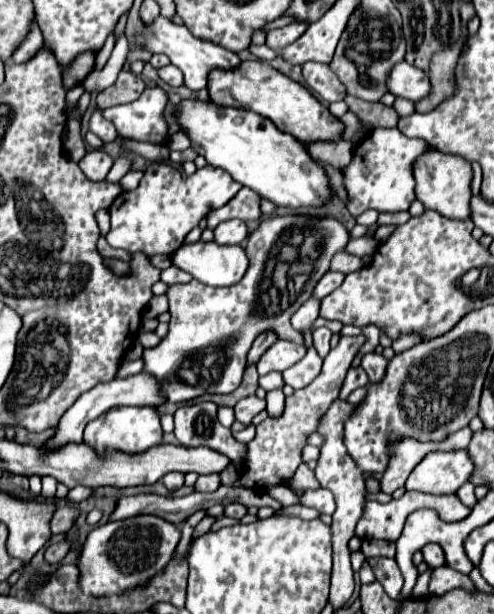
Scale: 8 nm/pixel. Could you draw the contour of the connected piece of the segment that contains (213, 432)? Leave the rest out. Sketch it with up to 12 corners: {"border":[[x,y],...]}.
{"border":[[214,402],[180,406],[182,446],[210,446],[242,464],[248,448],[218,422]]}

